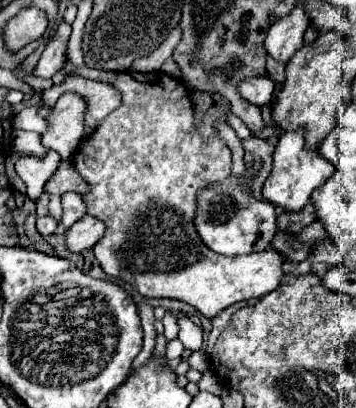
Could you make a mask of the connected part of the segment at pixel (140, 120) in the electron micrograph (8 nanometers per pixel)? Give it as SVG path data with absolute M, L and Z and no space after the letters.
M123 72L115 80L115 88L123 94L121 106L111 112L95 130L93 140L83 142L75 152L75 168L91 184L91 192L83 196L87 204L87 214L103 220L107 224L105 236L95 244L93 252L101 268L113 276L121 278L145 296L145 298L177 298L195 306L205 318L213 320L219 312L231 304L261 298L277 290L285 278L287 258L275 248L245 256L223 256L217 254L201 242L193 228L195 194L215 180L223 180L231 174L231 150L219 140L213 122L225 120L221 106L211 106L205 120L195 128L193 104L189 92L179 78L171 78L163 72Z

